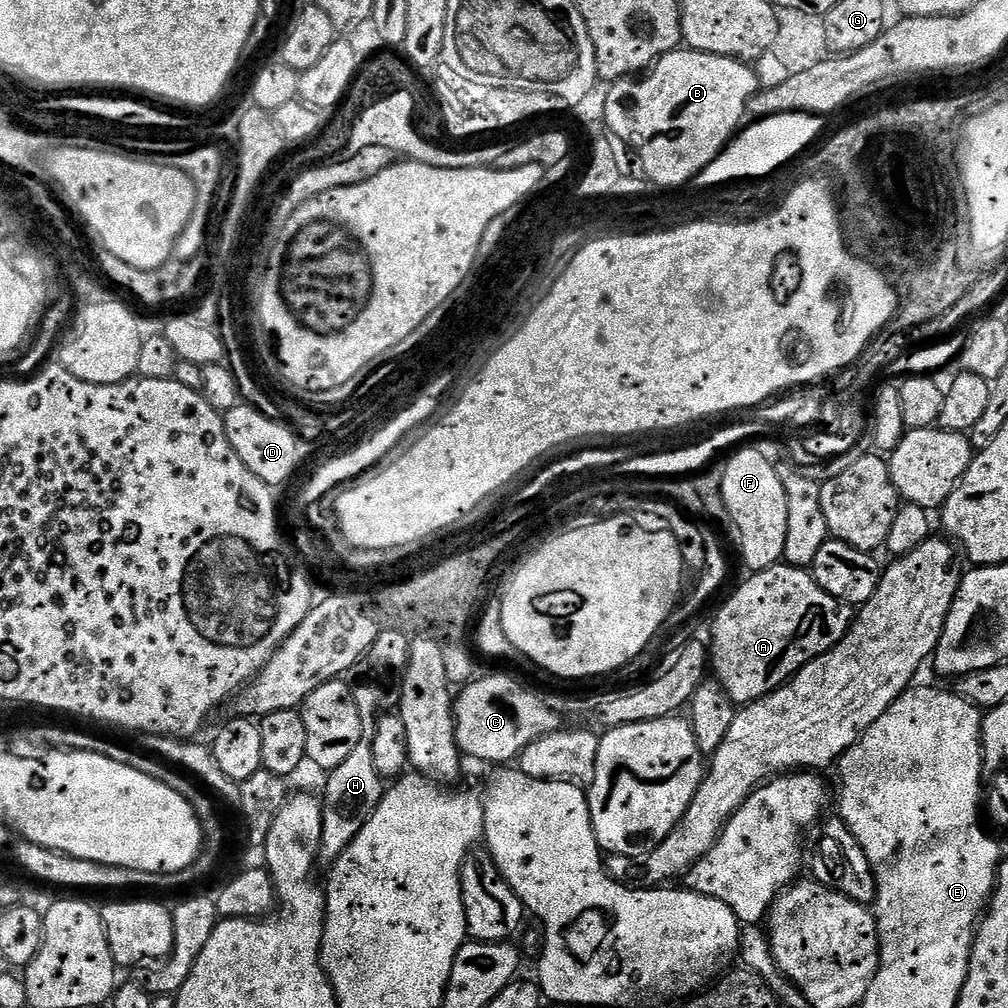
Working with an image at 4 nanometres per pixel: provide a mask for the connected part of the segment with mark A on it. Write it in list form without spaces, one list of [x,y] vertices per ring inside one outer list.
[[[781,562],[761,572],[752,572],[749,577],[749,580],[737,586],[736,593],[717,610],[712,620],[712,644],[710,640],[711,675],[716,675],[715,683],[737,706],[761,700],[775,688],[788,683],[814,658],[826,654],[826,650],[842,642],[854,619],[853,605],[843,604],[838,598],[826,594],[811,571]]]

